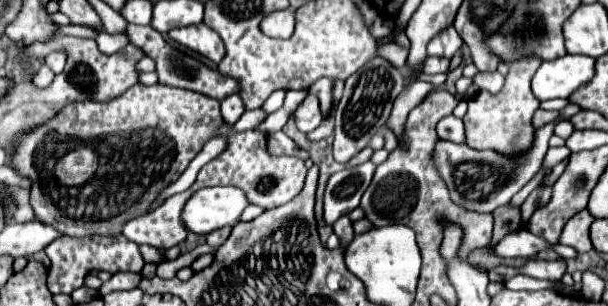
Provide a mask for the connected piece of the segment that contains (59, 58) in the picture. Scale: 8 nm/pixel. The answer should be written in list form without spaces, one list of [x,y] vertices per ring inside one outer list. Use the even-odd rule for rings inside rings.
[[[63,49],[53,51],[53,53],[49,53],[49,55],[45,57],[45,63],[47,63],[55,73],[61,73],[61,71],[63,71],[65,61],[67,61],[67,57],[65,57],[65,51],[63,51]]]

